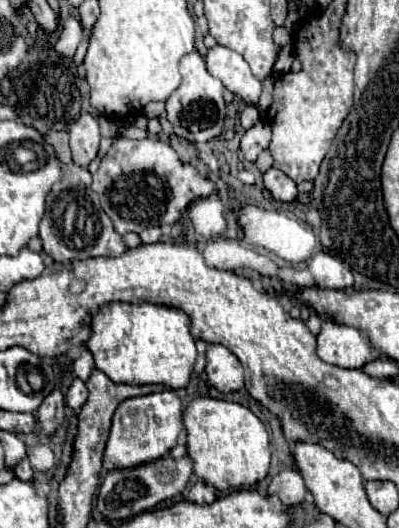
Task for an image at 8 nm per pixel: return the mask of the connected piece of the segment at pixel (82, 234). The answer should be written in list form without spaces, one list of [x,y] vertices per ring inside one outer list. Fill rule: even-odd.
[[[47,132],[47,142],[55,148],[59,154],[59,160],[63,162],[63,178],[53,186],[53,190],[47,196],[47,208],[45,216],[39,224],[39,236],[43,240],[43,250],[53,256],[57,262],[69,264],[73,260],[83,260],[91,256],[119,256],[127,250],[123,244],[123,238],[113,230],[113,224],[109,216],[99,206],[97,194],[91,190],[91,174],[89,170],[83,170],[71,162],[71,150],[69,150],[69,134],[63,132]],[[65,216],[65,226],[61,226]]]

